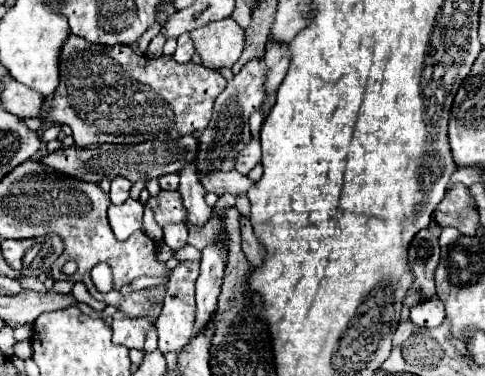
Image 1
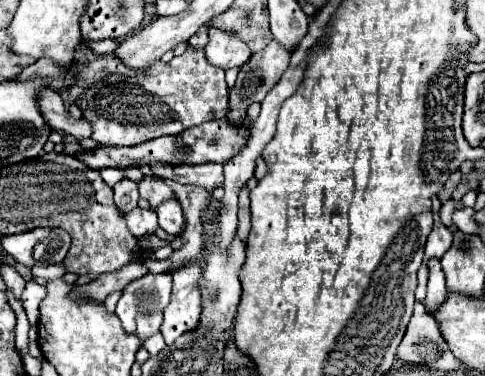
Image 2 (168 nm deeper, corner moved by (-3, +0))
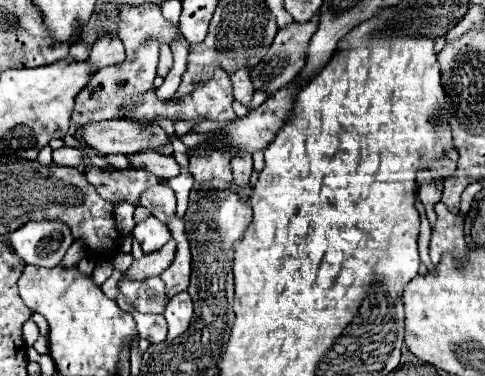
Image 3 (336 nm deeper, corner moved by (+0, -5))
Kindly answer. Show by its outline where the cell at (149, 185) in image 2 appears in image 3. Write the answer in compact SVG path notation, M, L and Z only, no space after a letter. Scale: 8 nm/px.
M89 166L85 170L85 176L97 188L97 192L113 204L119 200L129 200L137 206L141 192L145 192L145 188L159 184L159 178L145 170L101 170L97 166Z

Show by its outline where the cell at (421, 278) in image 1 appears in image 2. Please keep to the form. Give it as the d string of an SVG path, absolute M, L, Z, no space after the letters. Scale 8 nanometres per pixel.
M434 195L432 197L434 205L432 205L432 213L434 213L434 227L432 233L428 235L428 243L426 243L426 253L424 253L424 265L428 263L430 257L442 257L444 251L452 245L452 233L440 223L440 199Z

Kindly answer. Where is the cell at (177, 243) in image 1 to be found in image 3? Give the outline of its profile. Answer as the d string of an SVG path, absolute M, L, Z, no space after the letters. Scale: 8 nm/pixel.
M157 184L155 188L149 188L149 190L143 192L138 205L145 206L153 214L159 214L159 220L163 224L167 224L167 220L171 216L175 216L177 200L175 200L175 192L169 186Z

